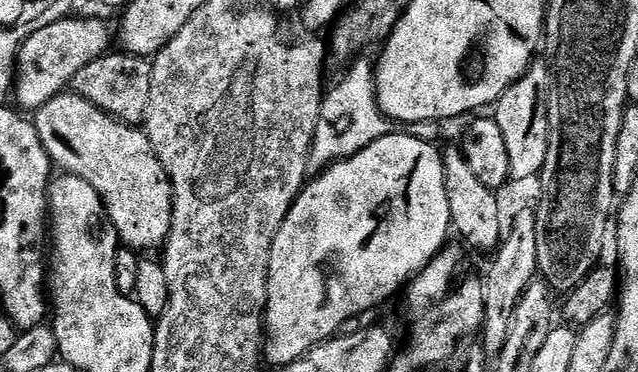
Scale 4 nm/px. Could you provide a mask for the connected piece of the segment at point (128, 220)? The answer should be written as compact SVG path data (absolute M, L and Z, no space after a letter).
M62 92L45 102L36 111L35 125L51 159L70 154L68 169L99 194L104 213L124 245L159 250L168 243L173 227L173 185L144 129L111 117L76 92Z

